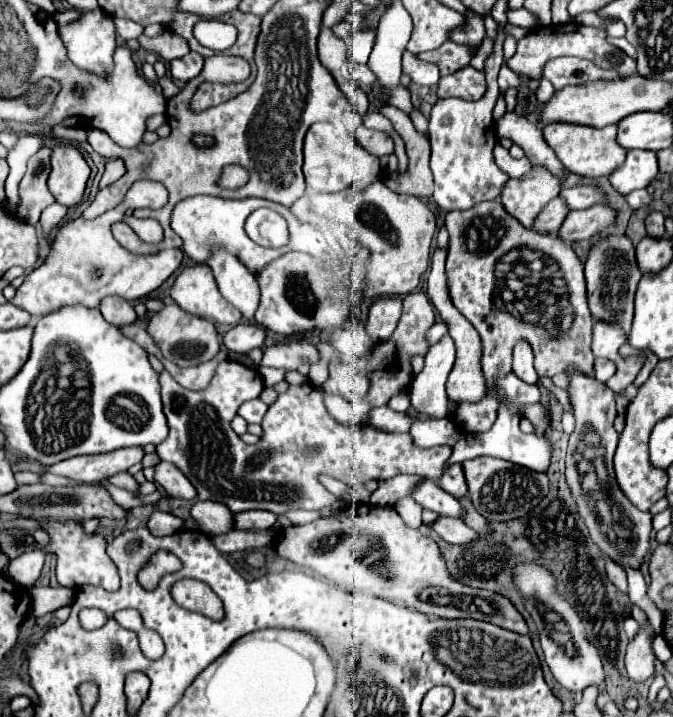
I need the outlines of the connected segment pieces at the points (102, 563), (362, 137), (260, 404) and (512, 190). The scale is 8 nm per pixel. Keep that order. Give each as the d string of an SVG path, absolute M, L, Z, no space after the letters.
M49 522L43 524L45 530L51 536L51 543L45 547L47 552L57 557L56 577L61 586L77 588L81 584L95 584L103 586L105 590L117 590L119 588L119 574L111 558L105 554L105 538L91 534L87 536L77 522Z
M359 126L357 132L355 132L355 138L373 156L379 156L381 158L381 156L393 154L393 138L387 132L369 130L365 126Z
M261 398L249 400L239 408L239 416L243 416L249 424L259 424L267 412L267 404Z
M533 166L521 178L509 180L501 192L501 202L505 210L515 216L523 226L533 228L537 214L559 196L559 178L551 174L545 166Z

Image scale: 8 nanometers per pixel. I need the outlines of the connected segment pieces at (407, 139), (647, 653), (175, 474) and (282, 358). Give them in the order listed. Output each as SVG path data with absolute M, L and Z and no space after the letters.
M381 106L379 112L391 120L393 130L403 138L409 168L405 174L389 174L387 188L399 194L411 194L417 198L433 196L433 176L429 170L429 142L413 128L411 118L395 106Z
M639 628L639 634L635 636L633 642L629 642L627 646L627 656L625 656L625 666L627 666L627 674L633 682L645 682L647 678L651 678L655 674L655 656L649 644L649 636L651 636L653 628Z
M159 462L155 466L155 480L169 492L171 498L183 498L183 500L195 500L197 492L193 484L187 480L187 476L169 462Z
M285 342L275 346L263 348L263 360L261 366L271 368L285 368L285 370L299 370L301 364L317 364L319 362L319 350L309 342Z

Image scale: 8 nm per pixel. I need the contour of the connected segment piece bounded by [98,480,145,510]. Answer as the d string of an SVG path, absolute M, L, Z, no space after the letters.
M104 480L98 484L105 486L115 503L119 504L119 506L123 506L123 508L127 510L138 506L145 506L134 493L113 486L108 480Z

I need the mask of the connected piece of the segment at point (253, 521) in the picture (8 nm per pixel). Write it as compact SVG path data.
M247 510L235 514L235 528L239 530L263 530L275 524L277 516L267 510Z

